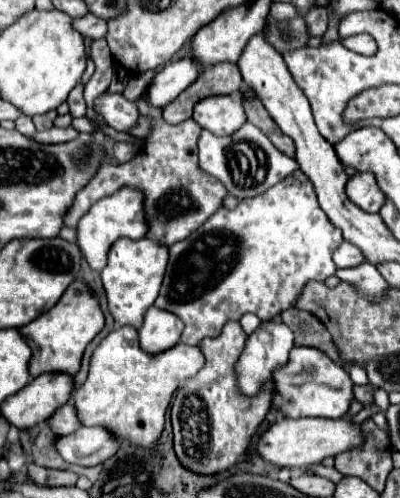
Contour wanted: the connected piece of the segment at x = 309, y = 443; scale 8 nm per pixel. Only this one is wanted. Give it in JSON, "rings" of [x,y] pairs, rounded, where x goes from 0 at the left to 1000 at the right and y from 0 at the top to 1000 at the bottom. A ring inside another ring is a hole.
{"rings":[[[705,837],[685,853],[675,853],[645,882],[640,910],[690,934],[690,938],[775,938],[790,930],[805,930],[810,918],[845,914],[855,906],[870,906],[880,898],[895,898],[905,890],[905,869],[900,853],[885,853],[865,841],[795,841],[795,837],[770,837],[770,841],[720,841]]]}

